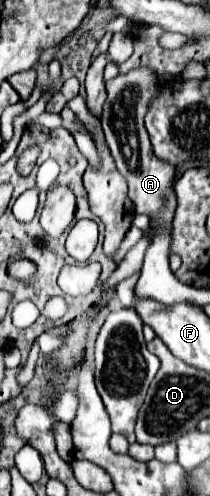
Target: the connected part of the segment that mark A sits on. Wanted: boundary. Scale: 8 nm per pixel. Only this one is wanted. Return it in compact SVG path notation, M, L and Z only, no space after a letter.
M144 68L132 70L126 76L118 74L114 80L110 80L106 84L108 102L104 104L102 128L106 134L106 142L112 150L112 156L116 160L116 168L120 170L120 174L124 174L128 182L130 200L134 202L136 212L150 216L150 222L154 226L164 226L164 224L172 224L174 210L176 210L174 166L166 166L166 162L160 162L152 154L148 132L144 128L144 114L148 102L152 100L152 94L156 94L156 86L158 86L156 74Z

